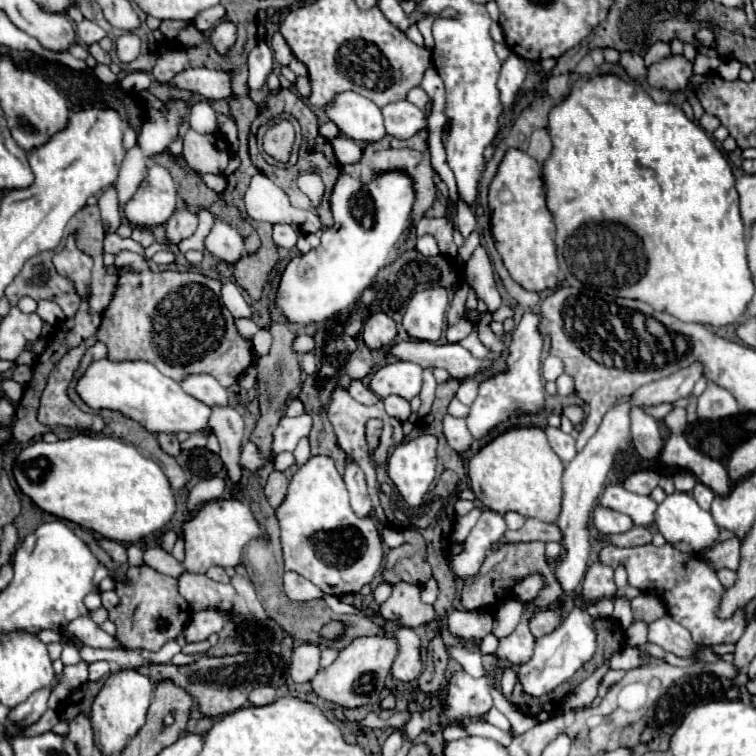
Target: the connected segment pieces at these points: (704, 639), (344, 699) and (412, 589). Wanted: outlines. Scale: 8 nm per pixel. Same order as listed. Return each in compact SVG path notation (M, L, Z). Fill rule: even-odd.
M672 544L664 546L636 546L636 548L616 548L616 546L604 546L600 552L600 562L616 568L622 564L628 570L628 582L636 586L642 592L662 596L668 614L682 624L690 634L694 642L700 644L722 644L730 642L736 644L742 636L742 628L746 622L744 612L736 612L730 620L718 620L714 616L714 608L718 606L718 600L724 592L724 586L716 578L716 570L708 566L702 558L684 554L676 550Z
M368 636L356 638L350 646L346 646L338 658L328 666L318 670L312 678L312 692L328 702L334 702L342 708L362 708L370 704L378 704L378 694L384 690L384 680L390 672L394 656L398 652L398 644L388 636Z
M398 582L392 586L390 598L380 606L380 614L400 626L420 626L436 618L434 608L420 600L420 586Z

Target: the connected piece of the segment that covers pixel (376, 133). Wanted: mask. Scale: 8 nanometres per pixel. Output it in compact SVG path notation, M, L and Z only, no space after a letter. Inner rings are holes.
M356 92L336 94L336 100L326 104L324 112L352 140L376 142L386 136L380 108Z

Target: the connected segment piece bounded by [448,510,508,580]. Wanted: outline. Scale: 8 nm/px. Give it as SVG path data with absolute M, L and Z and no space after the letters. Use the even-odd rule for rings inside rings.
M484 510L468 538L462 542L462 552L450 556L450 568L456 578L468 580L476 576L480 570L480 564L484 564L488 552L492 552L492 546L500 542L500 538L506 532L506 520L502 514Z

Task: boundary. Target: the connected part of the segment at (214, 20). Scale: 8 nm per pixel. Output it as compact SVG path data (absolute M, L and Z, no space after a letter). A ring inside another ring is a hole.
M212 6L212 8L206 8L204 12L198 12L196 14L196 20L194 20L194 26L198 32L206 32L208 28L216 26L220 22L220 18L224 16L224 6Z

